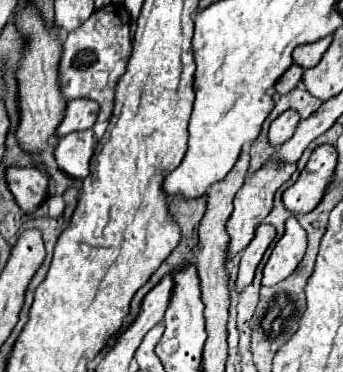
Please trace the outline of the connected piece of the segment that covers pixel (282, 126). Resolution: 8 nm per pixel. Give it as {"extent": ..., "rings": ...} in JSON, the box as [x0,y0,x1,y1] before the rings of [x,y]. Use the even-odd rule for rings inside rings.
{"extent":[269,111,299,147],"rings":[[[297,111],[281,113],[269,127],[269,143],[273,147],[277,147],[277,145],[283,145],[285,141],[289,141],[297,129],[297,123],[299,123]]]}

